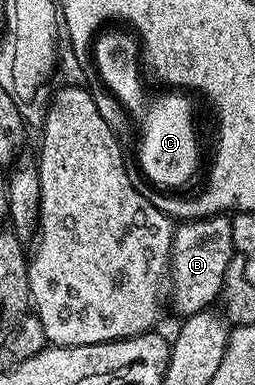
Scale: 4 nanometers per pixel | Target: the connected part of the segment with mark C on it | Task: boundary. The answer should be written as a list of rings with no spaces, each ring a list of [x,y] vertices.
[[[104,29],[94,37],[91,60],[106,88],[135,120],[139,142],[137,160],[140,173],[150,185],[177,190],[197,172],[201,150],[195,132],[195,108],[188,93],[175,90],[151,92],[141,74],[141,49],[138,39],[126,29]]]

